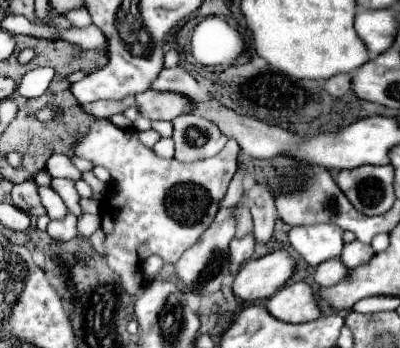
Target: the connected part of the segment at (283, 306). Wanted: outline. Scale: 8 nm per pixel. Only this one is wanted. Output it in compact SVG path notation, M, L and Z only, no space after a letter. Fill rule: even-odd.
M292 283L276 291L266 301L266 309L272 317L284 323L306 323L320 317L318 303L308 283Z

